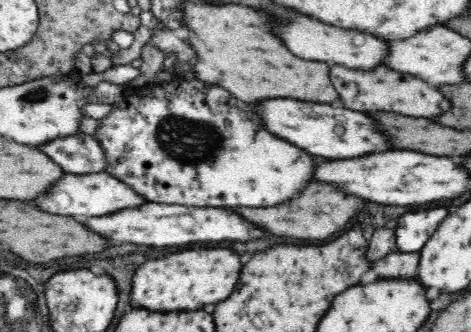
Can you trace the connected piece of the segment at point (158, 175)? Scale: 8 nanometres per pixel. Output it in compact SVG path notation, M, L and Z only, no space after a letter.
M180 77L158 82L144 94L133 93L130 85L127 85L122 99L110 105L110 112L98 120L92 134L92 139L100 143L107 160L102 171L126 182L130 189L142 190L150 202L202 208L266 208L294 198L312 180L312 156L260 127L254 115L246 109L246 103L218 85Z

